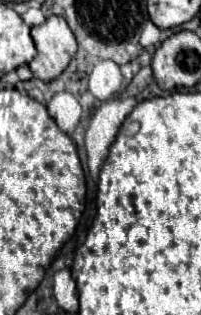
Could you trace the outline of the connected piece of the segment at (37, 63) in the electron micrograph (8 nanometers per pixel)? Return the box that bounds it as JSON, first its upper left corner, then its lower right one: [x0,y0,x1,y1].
[29,16,77,82]

